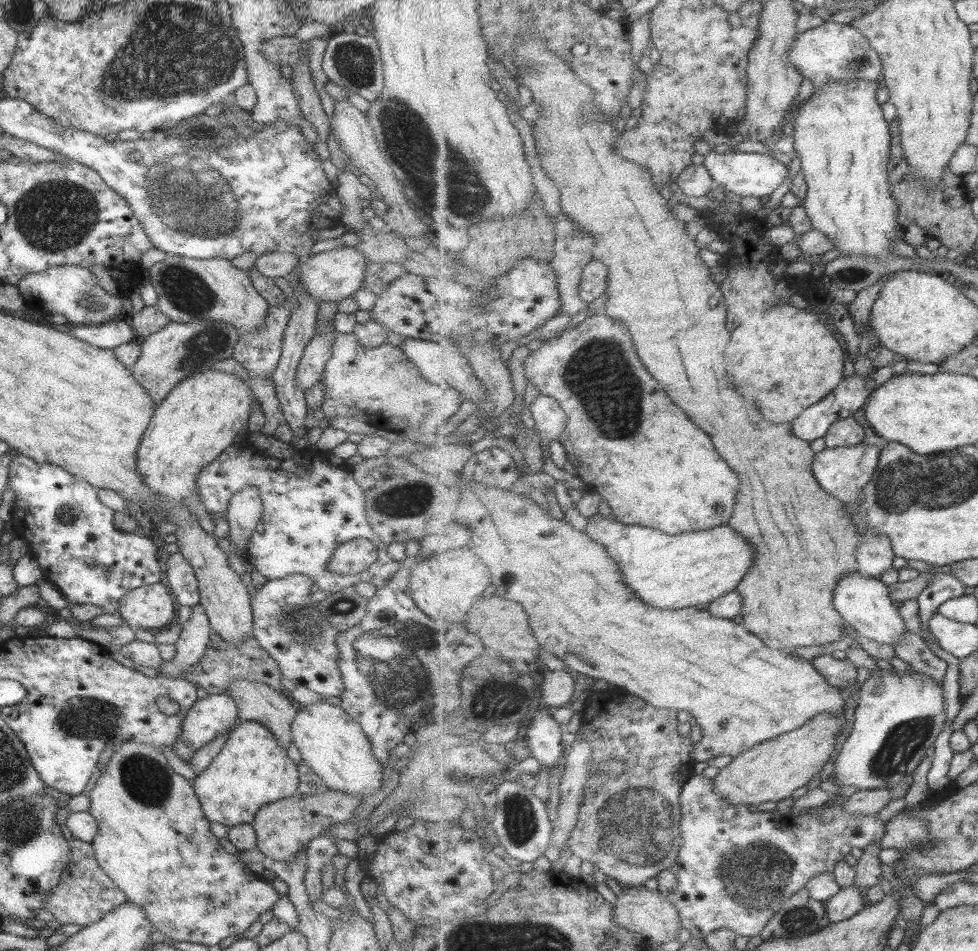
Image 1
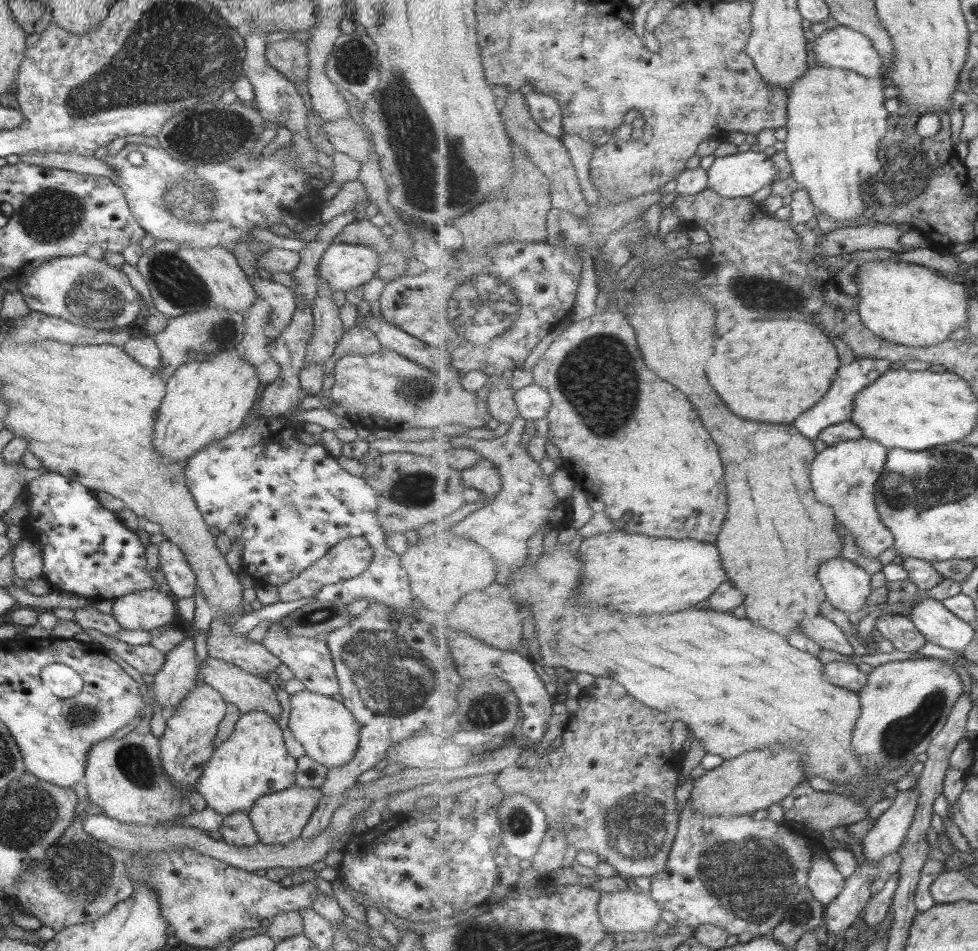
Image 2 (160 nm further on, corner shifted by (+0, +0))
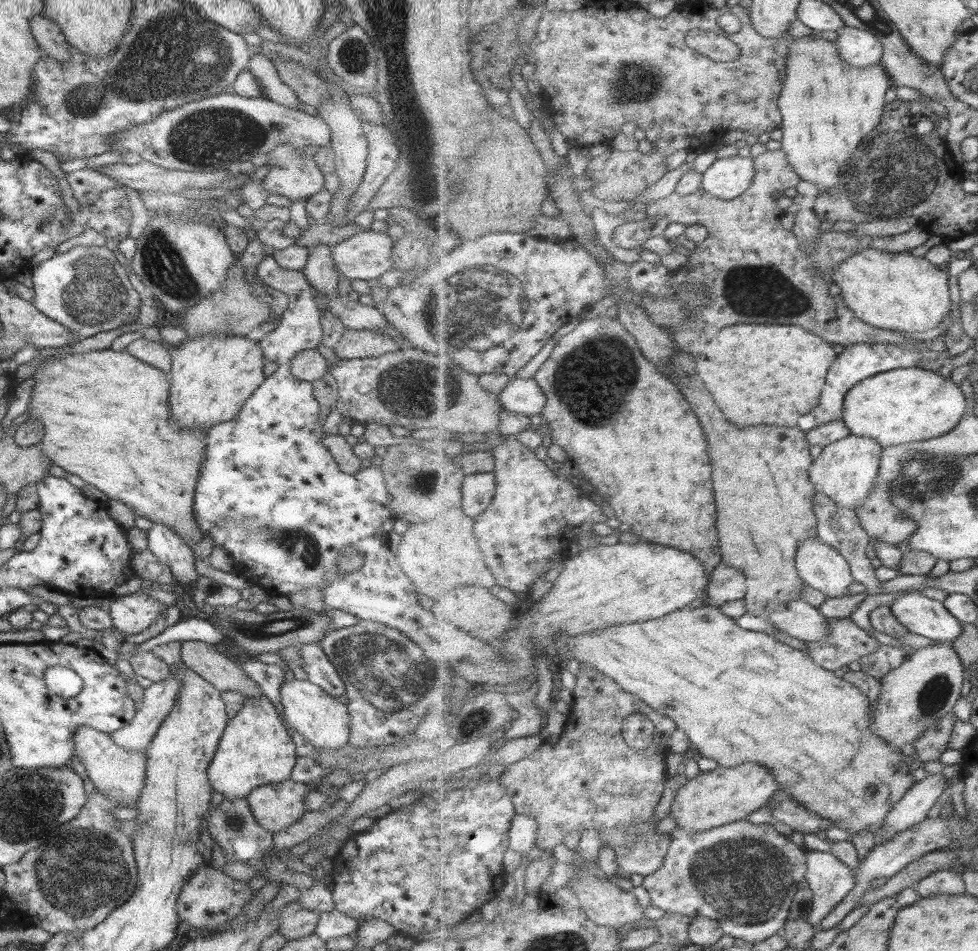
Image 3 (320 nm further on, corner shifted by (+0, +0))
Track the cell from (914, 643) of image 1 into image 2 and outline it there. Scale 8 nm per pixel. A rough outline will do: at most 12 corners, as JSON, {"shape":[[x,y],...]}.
{"shape":[[885,614],[875,628],[901,652],[917,654],[927,638],[905,616]]}

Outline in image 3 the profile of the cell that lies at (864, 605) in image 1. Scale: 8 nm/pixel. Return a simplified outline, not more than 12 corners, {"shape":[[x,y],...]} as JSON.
{"shape":[[805,539],[796,567],[828,597],[854,578],[847,559],[821,539]]}

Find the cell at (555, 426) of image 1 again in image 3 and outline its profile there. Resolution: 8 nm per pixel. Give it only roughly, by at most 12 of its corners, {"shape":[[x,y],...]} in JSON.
{"shape":[[512,378],[498,395],[507,411],[543,415],[547,396],[533,378]]}

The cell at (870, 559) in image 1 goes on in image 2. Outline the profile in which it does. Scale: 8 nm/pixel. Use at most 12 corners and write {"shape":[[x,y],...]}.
{"shape":[[830,445],[810,468],[818,499],[876,559],[896,543],[875,487],[890,449]]}

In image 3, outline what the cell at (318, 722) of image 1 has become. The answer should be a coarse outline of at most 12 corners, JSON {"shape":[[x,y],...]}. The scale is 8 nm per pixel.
{"shape":[[284,680],[288,726],[315,749],[348,742],[347,705],[308,680]]}

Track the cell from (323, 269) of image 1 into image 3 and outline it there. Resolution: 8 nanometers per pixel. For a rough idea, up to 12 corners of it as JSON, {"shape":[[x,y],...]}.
{"shape":[[370,228],[331,245],[339,274],[375,281],[394,241]]}

